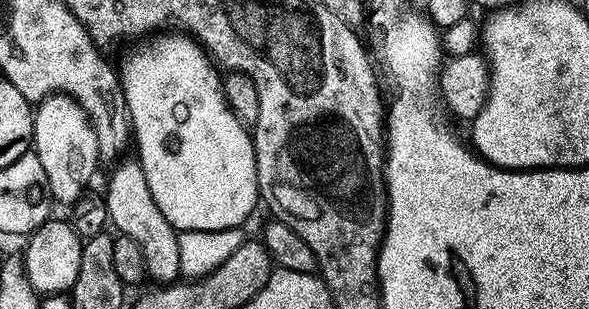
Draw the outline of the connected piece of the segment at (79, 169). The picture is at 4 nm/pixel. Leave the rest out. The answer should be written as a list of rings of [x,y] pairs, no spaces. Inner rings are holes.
[[[49,94],[34,110],[32,123],[32,150],[46,173],[51,197],[65,206],[71,206],[87,189],[100,157],[97,137],[84,110],[68,94]]]

